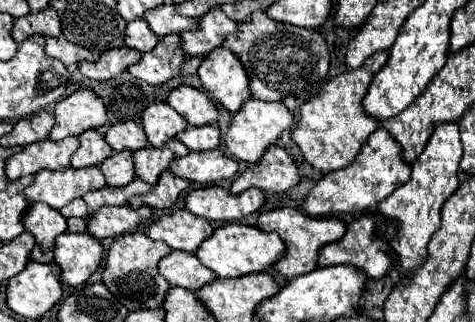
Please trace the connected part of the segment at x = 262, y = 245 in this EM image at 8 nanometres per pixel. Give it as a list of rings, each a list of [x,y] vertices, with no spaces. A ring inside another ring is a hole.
[[[227,223],[219,227],[207,241],[203,241],[203,245],[197,249],[195,255],[205,267],[215,271],[217,277],[231,279],[231,277],[241,277],[247,273],[273,269],[275,263],[285,255],[285,243],[279,239],[277,233],[265,233],[251,225]]]

